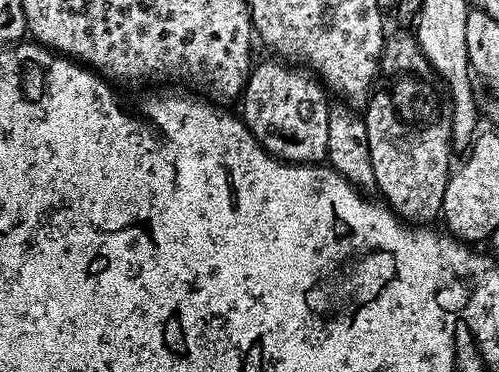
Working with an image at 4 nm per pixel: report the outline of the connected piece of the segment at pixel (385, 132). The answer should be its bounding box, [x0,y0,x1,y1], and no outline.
[363,30,455,225]

